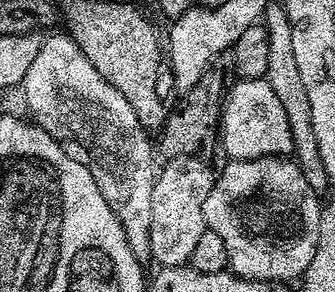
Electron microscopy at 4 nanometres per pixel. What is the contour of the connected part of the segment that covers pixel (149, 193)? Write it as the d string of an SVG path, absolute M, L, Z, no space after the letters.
M67 34L46 37L43 40L41 50L37 50L37 58L33 58L33 66L29 66L29 74L25 74L21 91L27 99L28 110L35 115L34 123L46 130L74 160L85 165L89 174L93 174L97 190L101 190L105 202L125 230L129 250L133 250L140 262L150 261L149 234L153 222L153 186L157 175L157 163L155 164L155 152L151 149L152 137L138 121L133 106L94 69L89 58Z

